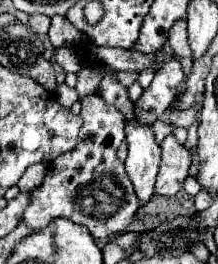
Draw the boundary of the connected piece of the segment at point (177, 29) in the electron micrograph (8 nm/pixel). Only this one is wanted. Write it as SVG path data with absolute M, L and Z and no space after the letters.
M181 18L181 20L177 20L175 22L175 26L169 30L169 46L173 48L173 52L181 58L181 60L185 60L185 58L191 58L193 54L191 54L191 46L189 46L189 42L187 42L187 22L185 22L185 18Z

